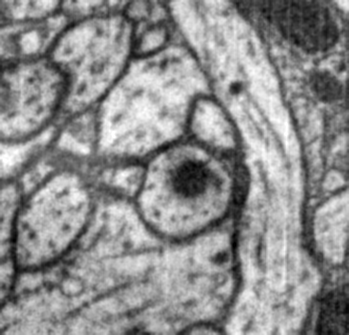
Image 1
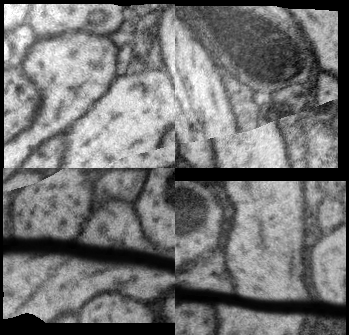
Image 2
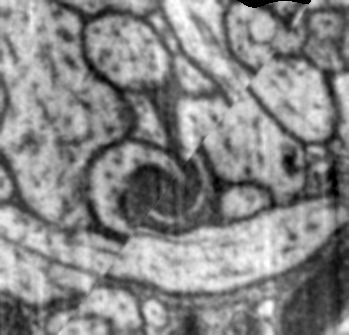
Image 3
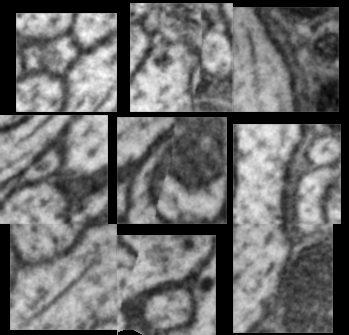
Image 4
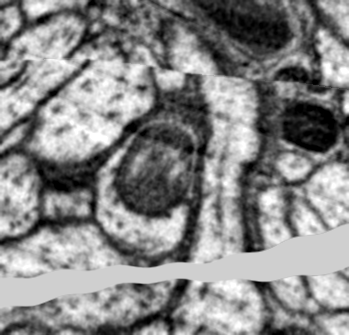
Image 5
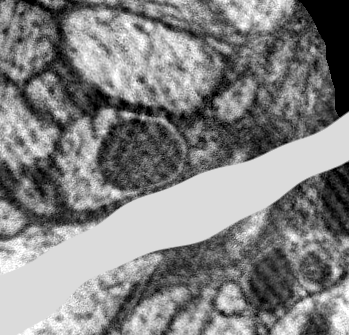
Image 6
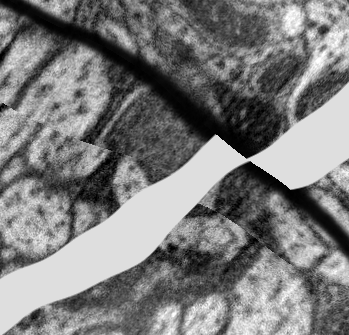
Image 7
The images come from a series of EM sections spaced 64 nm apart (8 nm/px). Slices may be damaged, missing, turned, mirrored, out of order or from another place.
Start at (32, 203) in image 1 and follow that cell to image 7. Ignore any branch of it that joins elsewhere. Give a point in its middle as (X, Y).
(39, 221)

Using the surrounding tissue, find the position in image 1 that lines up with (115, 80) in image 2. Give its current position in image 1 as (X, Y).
(130, 60)

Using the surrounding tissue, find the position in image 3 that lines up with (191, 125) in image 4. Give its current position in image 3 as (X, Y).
(181, 182)

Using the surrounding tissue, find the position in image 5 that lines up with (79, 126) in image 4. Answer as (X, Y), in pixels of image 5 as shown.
(63, 96)

